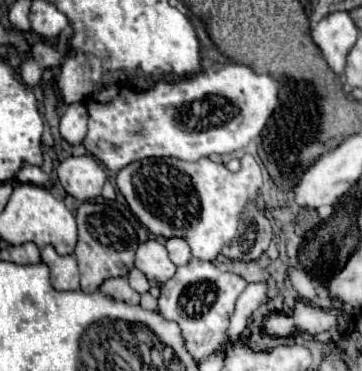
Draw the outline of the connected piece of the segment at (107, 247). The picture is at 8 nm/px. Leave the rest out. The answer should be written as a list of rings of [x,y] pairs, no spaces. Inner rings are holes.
[[[83,202],[75,214],[77,246],[75,258],[81,272],[81,290],[95,292],[107,278],[127,276],[133,270],[139,238],[129,220],[109,202]]]

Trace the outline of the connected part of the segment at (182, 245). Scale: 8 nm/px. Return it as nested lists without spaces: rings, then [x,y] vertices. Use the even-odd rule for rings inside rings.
[[[169,238],[165,240],[165,248],[169,252],[169,258],[175,266],[183,266],[191,260],[191,250],[189,244],[183,238]]]

